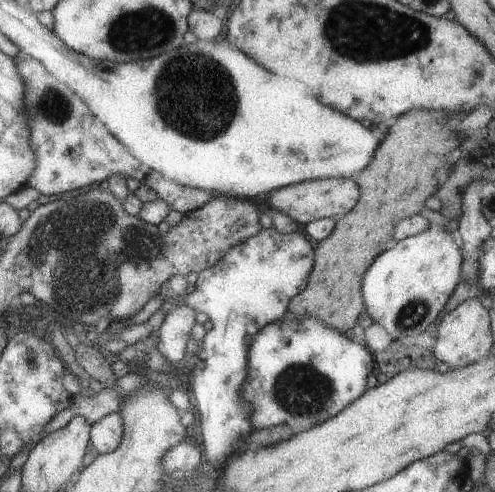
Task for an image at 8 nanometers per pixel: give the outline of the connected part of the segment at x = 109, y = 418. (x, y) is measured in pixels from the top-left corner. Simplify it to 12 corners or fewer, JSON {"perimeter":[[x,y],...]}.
{"perimeter":[[113,412],[91,426],[89,441],[99,453],[118,448],[122,415]]}

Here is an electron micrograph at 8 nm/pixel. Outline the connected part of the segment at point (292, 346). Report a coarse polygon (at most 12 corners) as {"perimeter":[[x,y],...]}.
{"perimeter":[[316,317],[265,324],[239,393],[299,433],[368,390],[374,358]]}

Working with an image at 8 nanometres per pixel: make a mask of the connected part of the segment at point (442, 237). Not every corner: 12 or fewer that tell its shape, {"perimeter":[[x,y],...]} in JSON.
{"perimeter":[[432,226],[372,261],[365,311],[394,341],[435,322],[464,279]]}

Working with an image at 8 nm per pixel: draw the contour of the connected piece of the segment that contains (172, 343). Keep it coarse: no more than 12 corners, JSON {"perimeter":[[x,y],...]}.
{"perimeter":[[178,306],[158,330],[157,348],[171,364],[186,356],[197,312]]}

